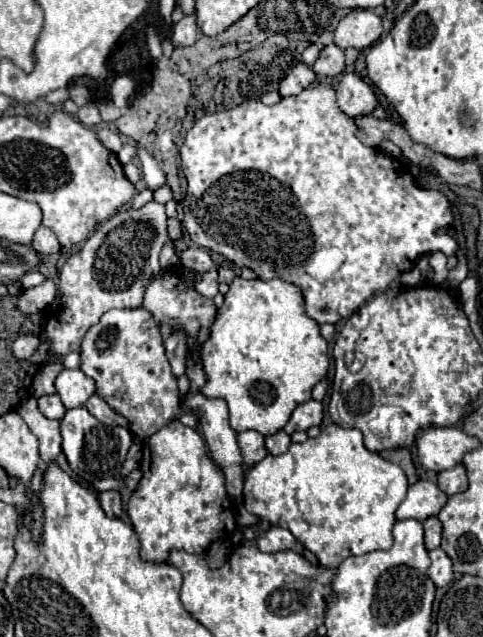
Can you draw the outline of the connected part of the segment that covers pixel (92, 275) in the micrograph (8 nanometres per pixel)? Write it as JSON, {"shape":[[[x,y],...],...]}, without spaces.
{"shape":[[[155,200],[147,202],[143,208],[135,210],[131,206],[121,208],[115,216],[111,216],[107,222],[99,224],[99,228],[85,240],[85,244],[81,246],[81,250],[73,256],[67,258],[65,266],[61,268],[59,274],[59,292],[55,302],[51,304],[51,308],[45,312],[45,336],[51,340],[51,354],[57,354],[59,360],[55,364],[47,364],[43,366],[43,370],[33,378],[33,394],[35,398],[45,396],[45,394],[55,394],[55,376],[63,370],[61,366],[61,358],[67,352],[79,352],[79,344],[83,334],[87,332],[87,328],[95,322],[99,322],[99,318],[111,310],[111,308],[135,308],[141,306],[143,302],[143,290],[147,290],[147,286],[151,284],[151,278],[157,278],[161,274],[159,268],[159,254],[163,250],[163,246],[167,244],[169,234],[167,234],[167,214],[165,214],[165,204],[159,204]]]}

